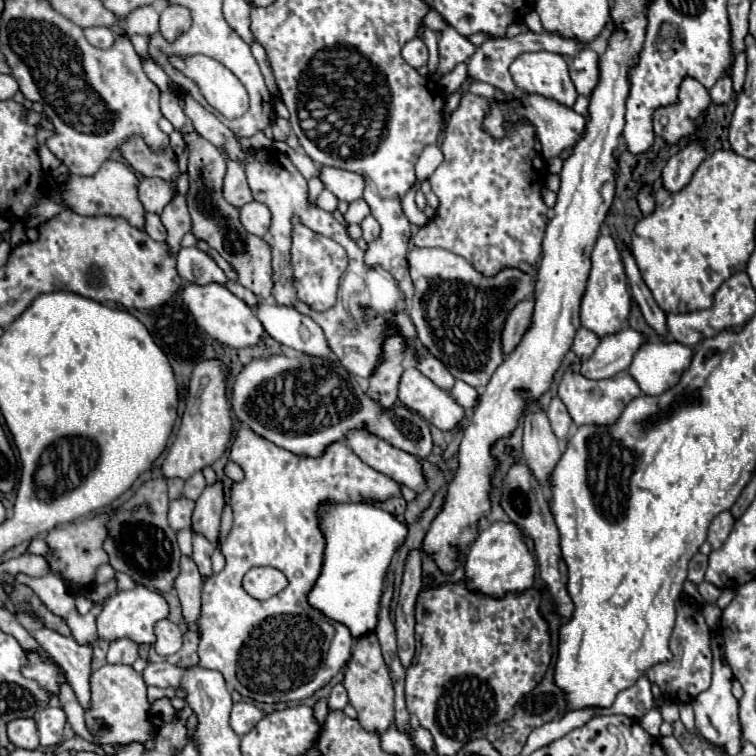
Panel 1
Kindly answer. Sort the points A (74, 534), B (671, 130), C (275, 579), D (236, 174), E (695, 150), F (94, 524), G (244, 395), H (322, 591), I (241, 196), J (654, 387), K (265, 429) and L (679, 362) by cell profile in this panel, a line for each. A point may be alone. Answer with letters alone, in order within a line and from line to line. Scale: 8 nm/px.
A F
B
C
D I
E
G K
H
J L

